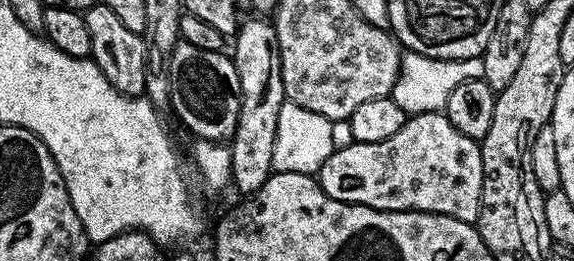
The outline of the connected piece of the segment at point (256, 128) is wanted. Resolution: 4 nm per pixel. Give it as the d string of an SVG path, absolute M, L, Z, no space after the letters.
M246 16L241 19L237 34L233 35L234 67L236 76L240 76L240 120L236 124L234 137L229 139L230 147L230 180L233 189L239 190L239 195L255 194L265 182L270 179L274 170L272 152L276 152L276 120L280 120L280 108L286 103L284 92L284 76L280 76L280 44L276 40L276 28L273 21L262 16Z

